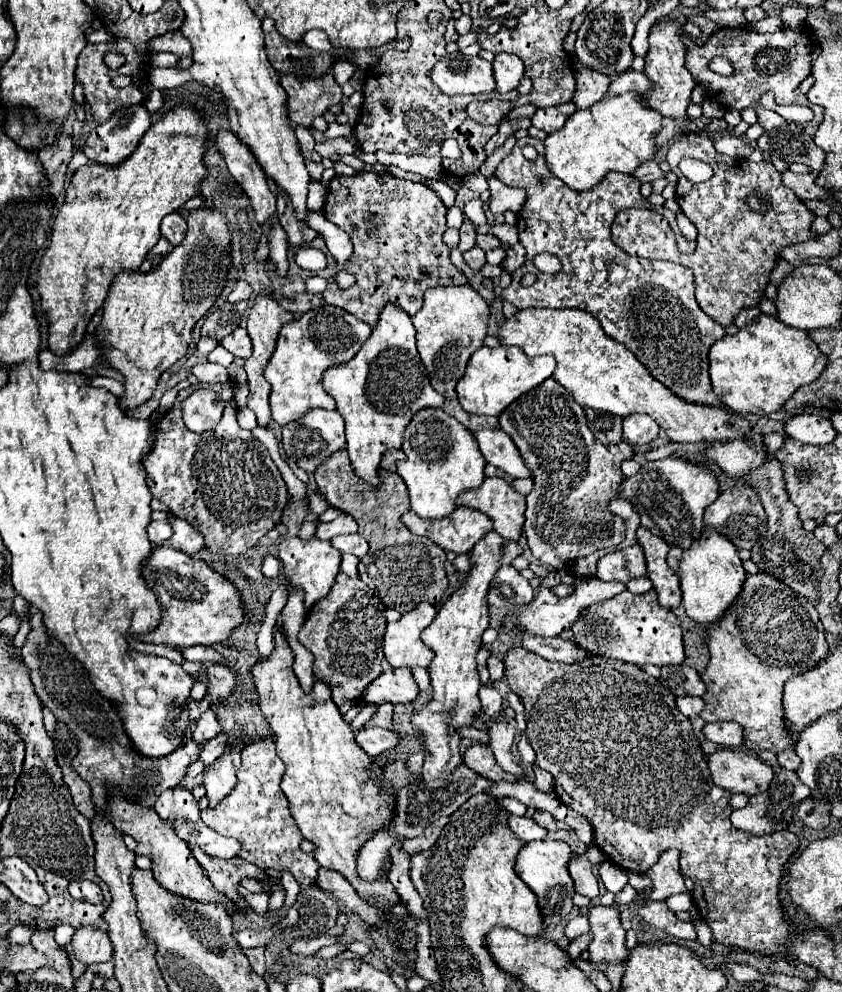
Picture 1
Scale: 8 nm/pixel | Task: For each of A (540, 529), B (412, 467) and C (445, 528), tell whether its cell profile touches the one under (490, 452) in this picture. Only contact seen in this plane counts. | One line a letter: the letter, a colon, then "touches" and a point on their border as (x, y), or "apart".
A: touches (517, 450)
B: touches (479, 448)
C: apart

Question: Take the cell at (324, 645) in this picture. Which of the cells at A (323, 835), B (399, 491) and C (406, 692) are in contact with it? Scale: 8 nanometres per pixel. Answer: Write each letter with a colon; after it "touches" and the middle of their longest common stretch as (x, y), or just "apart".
A: touches (331, 695)
B: touches (372, 591)
C: touches (369, 683)

